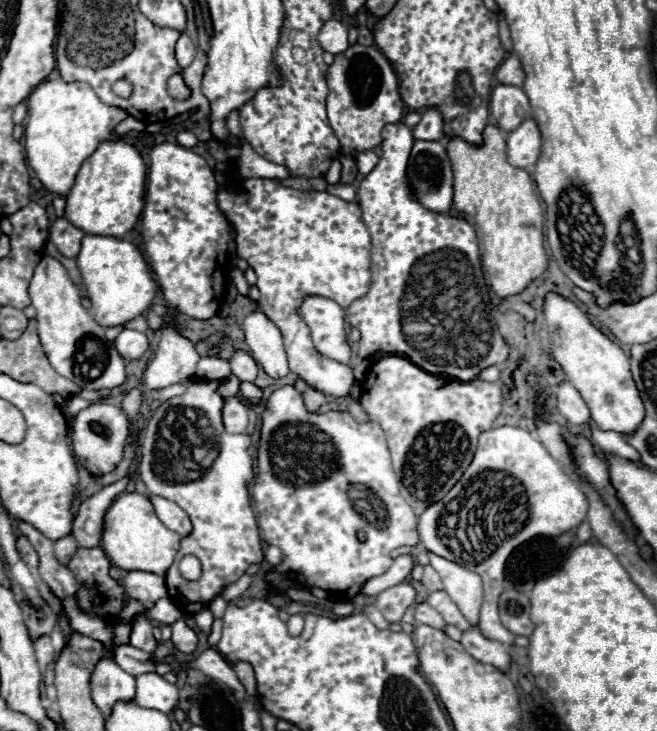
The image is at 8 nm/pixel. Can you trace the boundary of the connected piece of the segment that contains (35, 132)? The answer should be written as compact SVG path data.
M61 78L41 82L27 98L27 106L29 118L23 136L26 163L49 192L63 198L69 194L83 160L89 158L95 148L111 136L113 128L129 116L121 108L103 104L89 84L69 84Z

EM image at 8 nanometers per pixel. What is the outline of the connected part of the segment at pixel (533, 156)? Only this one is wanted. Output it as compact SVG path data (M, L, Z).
M525 120L517 130L507 136L507 160L517 168L537 162L541 152L541 132L535 120Z

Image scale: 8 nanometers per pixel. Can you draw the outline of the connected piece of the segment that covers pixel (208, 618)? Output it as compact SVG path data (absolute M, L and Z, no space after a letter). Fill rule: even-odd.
M203 608L203 610L197 612L193 618L195 618L197 626L201 628L201 632L207 636L209 630L211 630L211 624L213 624L213 614L211 614L211 610L209 610L209 608Z

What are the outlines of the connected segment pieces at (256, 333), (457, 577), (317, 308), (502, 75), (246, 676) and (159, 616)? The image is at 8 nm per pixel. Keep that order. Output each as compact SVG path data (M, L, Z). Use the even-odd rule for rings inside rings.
M253 310L251 316L245 318L245 340L257 364L271 378L283 378L289 374L281 332L261 310Z
M429 554L431 566L439 572L443 580L443 590L457 604L461 614L475 626L479 620L479 610L483 604L483 584L481 578L455 562L449 562L441 556Z
M321 296L305 298L301 306L301 316L311 328L311 338L315 348L341 364L347 364L351 358L351 346L345 338L345 312L343 308Z
M513 54L507 60L503 60L503 64L497 68L495 76L501 84L513 84L513 86L523 86L523 80L525 80L523 66L521 66L519 58Z
M237 662L237 664L233 666L233 670L235 670L235 674L237 674L239 682L243 684L245 692L247 692L249 696L255 696L257 692L255 692L255 676L253 676L253 668L251 668L251 664Z
M161 598L151 610L145 610L145 614L159 624L173 624L183 616L181 610L169 598Z

